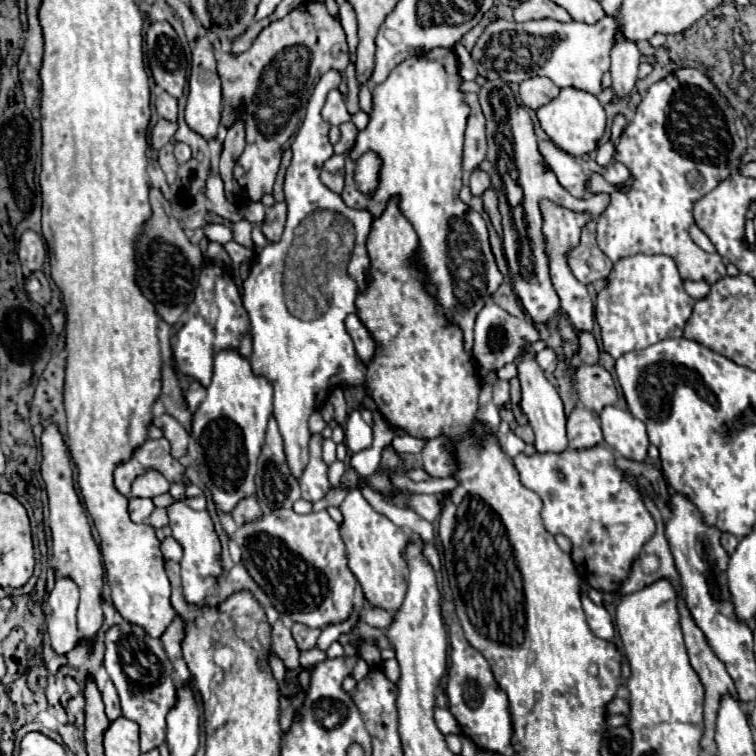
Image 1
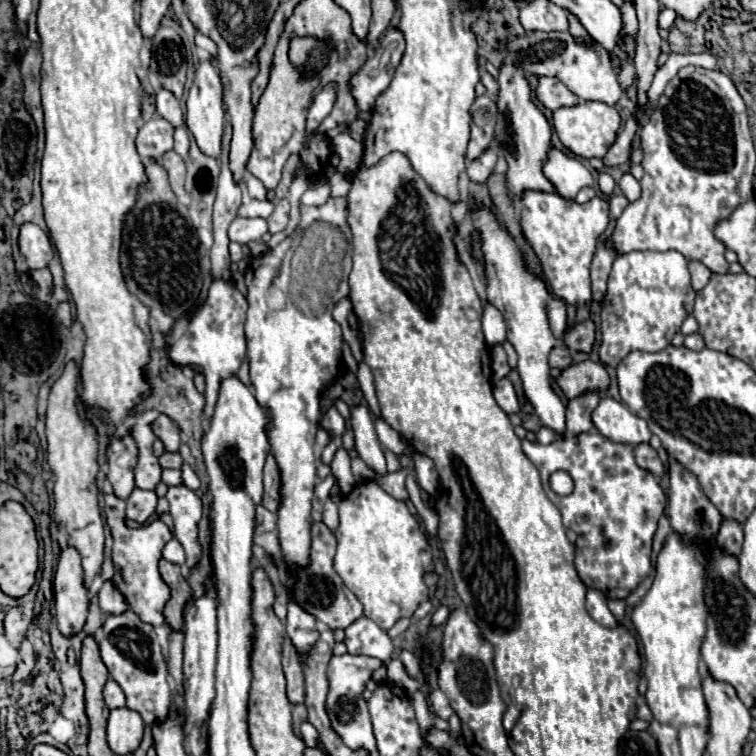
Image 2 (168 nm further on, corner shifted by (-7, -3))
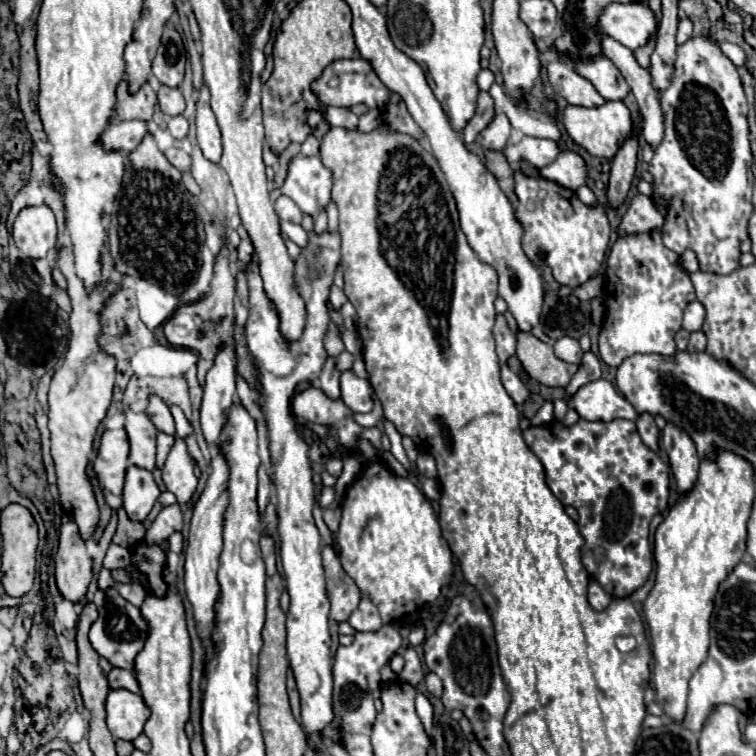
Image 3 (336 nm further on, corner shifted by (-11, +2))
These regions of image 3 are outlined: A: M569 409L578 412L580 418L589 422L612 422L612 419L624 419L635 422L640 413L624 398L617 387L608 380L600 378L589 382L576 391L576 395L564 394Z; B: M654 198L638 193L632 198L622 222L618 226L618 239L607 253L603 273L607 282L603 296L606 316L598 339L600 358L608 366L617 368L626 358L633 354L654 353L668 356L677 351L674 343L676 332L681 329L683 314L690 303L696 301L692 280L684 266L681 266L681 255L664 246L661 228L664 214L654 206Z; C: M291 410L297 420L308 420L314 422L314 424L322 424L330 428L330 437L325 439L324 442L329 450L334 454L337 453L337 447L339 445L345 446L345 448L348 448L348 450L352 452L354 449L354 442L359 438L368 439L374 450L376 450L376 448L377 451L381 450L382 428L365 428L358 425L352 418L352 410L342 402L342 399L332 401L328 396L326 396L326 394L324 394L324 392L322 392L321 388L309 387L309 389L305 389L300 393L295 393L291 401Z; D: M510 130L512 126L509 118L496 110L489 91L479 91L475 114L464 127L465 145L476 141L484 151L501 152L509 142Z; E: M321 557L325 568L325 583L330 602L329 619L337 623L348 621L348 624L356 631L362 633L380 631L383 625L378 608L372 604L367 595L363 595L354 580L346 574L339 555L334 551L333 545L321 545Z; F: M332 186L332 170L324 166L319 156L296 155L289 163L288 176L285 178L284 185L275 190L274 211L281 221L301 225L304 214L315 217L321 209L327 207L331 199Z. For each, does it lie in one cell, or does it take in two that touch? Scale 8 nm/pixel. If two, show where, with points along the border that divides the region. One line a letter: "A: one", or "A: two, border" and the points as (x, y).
A: one
B: two, border (660, 230), (650, 229), (618, 237)
C: one
D: two, border (498, 112), (487, 126), (475, 140)
E: two, border (363, 595), (347, 617), (348, 620)
F: two, border (276, 196), (279, 194), (287, 195), (303, 214)

